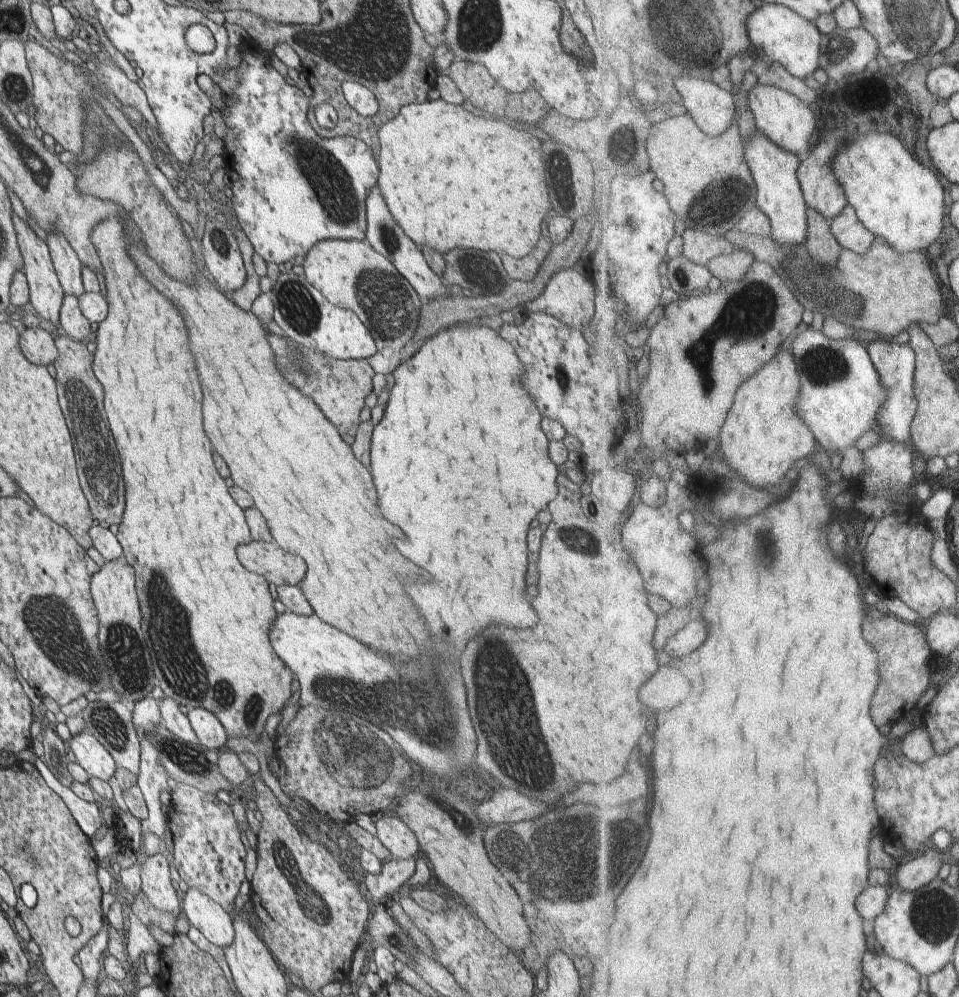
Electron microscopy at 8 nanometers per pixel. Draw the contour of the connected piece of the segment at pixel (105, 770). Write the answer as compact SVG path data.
M84 732L72 737L70 748L74 752L76 762L84 768L90 777L96 777L108 782L118 767L112 755L94 738Z

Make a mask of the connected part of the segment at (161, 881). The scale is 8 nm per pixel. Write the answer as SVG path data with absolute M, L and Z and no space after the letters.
M165 854L155 855L148 858L141 870L142 893L150 904L160 910L171 912L177 917L182 915L178 894L170 879L169 862Z

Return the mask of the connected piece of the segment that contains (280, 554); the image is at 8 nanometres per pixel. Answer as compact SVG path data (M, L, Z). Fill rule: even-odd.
M251 540L236 547L240 564L277 587L298 585L307 573L307 564L301 556L282 550L271 542Z

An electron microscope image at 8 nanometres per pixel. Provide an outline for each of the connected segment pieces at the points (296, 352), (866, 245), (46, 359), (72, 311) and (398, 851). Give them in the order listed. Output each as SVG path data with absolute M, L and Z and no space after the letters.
M268 334L272 342L272 350L276 350L276 366L284 374L284 378L296 380L296 388L302 390L304 396L310 396L324 416L338 428L344 442L352 444L358 436L360 426L360 412L365 407L366 396L372 392L372 378L374 370L368 359L333 359L314 348L298 345L288 336Z
M850 204L844 212L833 221L833 231L845 246L857 253L866 254L879 240L879 235L872 232L862 222L858 209Z
M39 328L26 329L19 338L22 354L35 365L55 364L59 358L59 350L54 335Z
M64 295L61 311L59 312L60 331L77 341L86 342L92 348L88 340L90 321L80 310L79 297Z
M384 814L375 822L375 825L374 834L391 852L393 858L409 859L419 856L416 835L402 819Z

